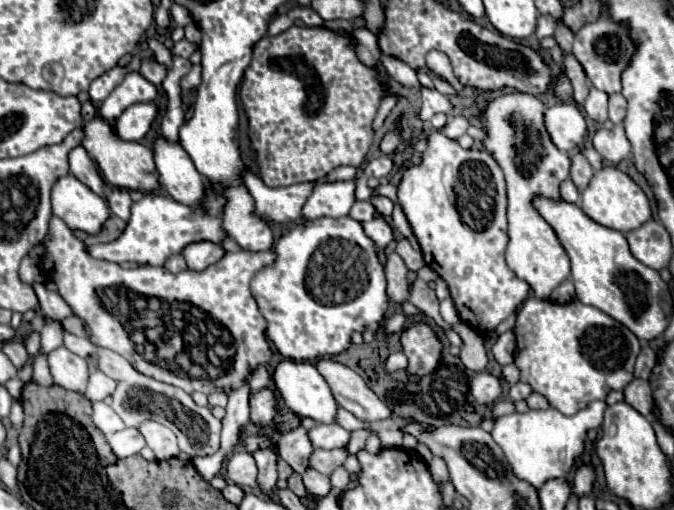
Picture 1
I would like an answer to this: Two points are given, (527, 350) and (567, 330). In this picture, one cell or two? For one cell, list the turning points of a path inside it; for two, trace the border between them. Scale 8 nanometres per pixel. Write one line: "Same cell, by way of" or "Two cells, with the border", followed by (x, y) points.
Same cell, by way of (554, 342)

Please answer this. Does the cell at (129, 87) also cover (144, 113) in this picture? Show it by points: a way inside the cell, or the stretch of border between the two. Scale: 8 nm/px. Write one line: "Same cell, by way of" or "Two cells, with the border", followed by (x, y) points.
Two cells, with the border (113, 123), (115, 123), (115, 121), (122, 115), (122, 112), (124, 112), (126, 108), (132, 106), (132, 104), (158, 100)

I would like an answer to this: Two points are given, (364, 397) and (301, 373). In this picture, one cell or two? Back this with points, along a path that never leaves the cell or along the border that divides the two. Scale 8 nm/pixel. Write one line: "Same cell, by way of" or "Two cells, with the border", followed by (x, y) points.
Two cells, with the border (315, 363), (318, 372), (320, 372), (324, 380), (328, 382), (328, 386), (332, 389), (332, 394), (336, 398), (339, 407)

